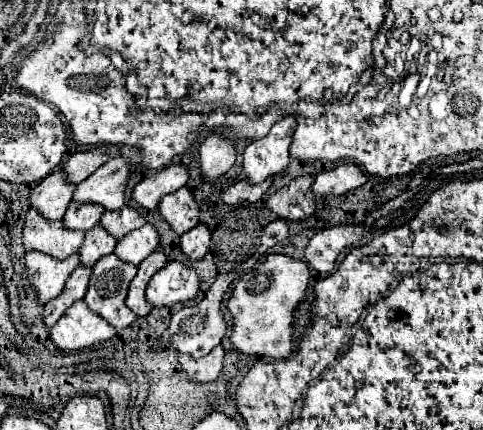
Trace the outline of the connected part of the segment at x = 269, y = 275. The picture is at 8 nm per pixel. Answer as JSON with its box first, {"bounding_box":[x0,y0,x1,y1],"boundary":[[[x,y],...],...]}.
{"bounding_box":[226,255,310,359],"boundary":[[[268,255],[250,275],[238,281],[226,303],[232,315],[230,343],[246,355],[286,359],[292,353],[292,311],[304,299],[308,279],[310,271],[304,261],[288,255]]]}

